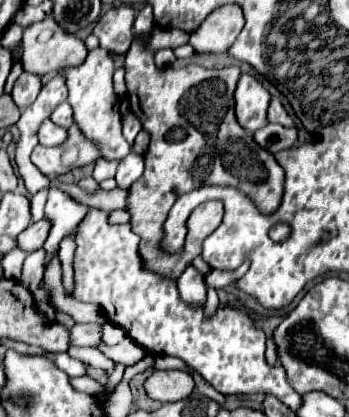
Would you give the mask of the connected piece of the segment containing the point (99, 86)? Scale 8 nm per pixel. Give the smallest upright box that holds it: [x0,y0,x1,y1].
[63,47,131,159]

